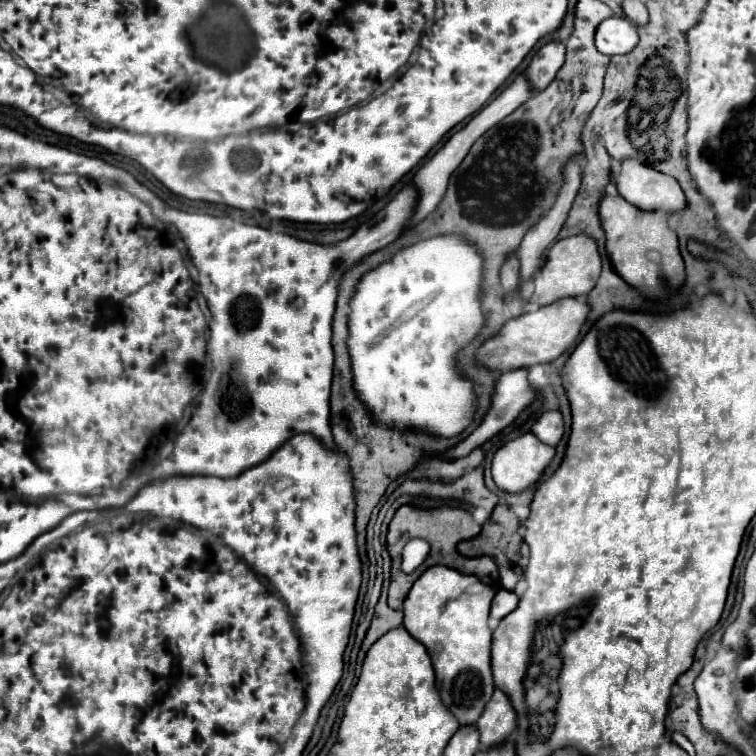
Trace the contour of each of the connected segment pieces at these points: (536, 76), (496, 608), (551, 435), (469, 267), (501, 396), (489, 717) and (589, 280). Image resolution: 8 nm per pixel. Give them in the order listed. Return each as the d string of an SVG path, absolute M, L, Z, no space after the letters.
M560 41L554 43L546 43L532 59L530 67L528 67L528 77L534 85L534 91L542 91L550 85L550 81L554 79L554 75L558 73L558 69L564 63L564 53L566 47Z
M498 589L496 595L494 595L494 601L492 601L492 611L490 611L490 617L500 621L502 617L506 617L510 611L516 609L518 605L518 595L514 591L506 591L506 589Z
M544 411L532 425L532 431L536 433L536 437L540 437L544 443L548 445L556 445L562 435L564 435L564 423L562 423L562 415L558 411Z
M460 235L432 237L414 247L406 247L392 261L378 265L360 279L356 295L350 301L348 349L352 355L354 389L362 403L376 413L378 423L400 431L430 431L440 437L456 437L470 425L474 385L460 377L454 355L484 328L485 317L478 299L480 283L482 257Z
M526 369L502 373L502 375L496 379L496 383L494 383L492 403L490 403L490 409L486 411L486 415L482 417L482 423L480 423L466 439L462 439L460 443L456 443L452 449L448 449L448 451L446 451L444 455L440 455L440 457L442 457L442 459L460 459L460 457L468 455L472 449L484 445L488 439L492 439L496 433L500 433L504 427L508 427L508 425L520 415L520 411L526 409L526 407L532 403L534 397L536 397L536 393L534 393L534 389L532 389L530 383L528 383L528 371L526 371Z
M494 689L492 699L486 703L480 719L476 721L480 731L482 749L504 743L516 727L516 711L502 689Z
M560 239L552 245L552 249L546 253L546 259L542 263L542 267L536 271L534 275L534 293L530 295L528 303L534 305L550 305L558 299L564 297L586 297L598 277L600 277L600 257L598 257L598 249L596 243L590 239Z

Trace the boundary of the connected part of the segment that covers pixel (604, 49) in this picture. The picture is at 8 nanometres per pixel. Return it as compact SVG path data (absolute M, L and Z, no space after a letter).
M608 17L596 29L596 49L604 55L624 55L638 43L638 31L626 17Z

